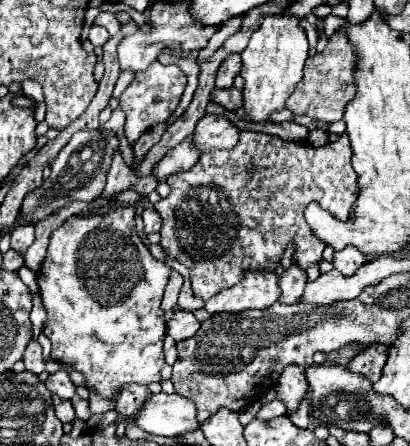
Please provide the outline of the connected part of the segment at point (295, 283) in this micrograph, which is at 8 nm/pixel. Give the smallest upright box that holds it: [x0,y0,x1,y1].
[279,264,307,304]

